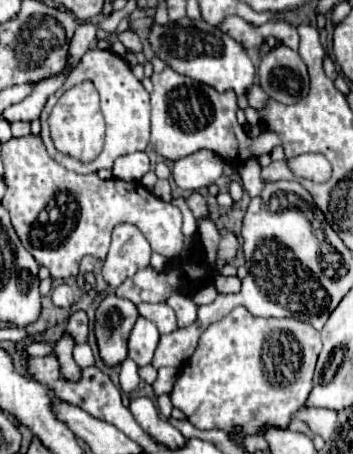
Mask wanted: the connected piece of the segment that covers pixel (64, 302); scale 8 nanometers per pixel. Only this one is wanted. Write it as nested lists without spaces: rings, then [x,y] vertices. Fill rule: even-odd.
[[[65,283],[55,285],[53,291],[51,291],[51,295],[53,295],[53,303],[55,303],[57,307],[71,307],[71,305],[73,305],[73,291],[71,291],[71,287],[65,285]]]

